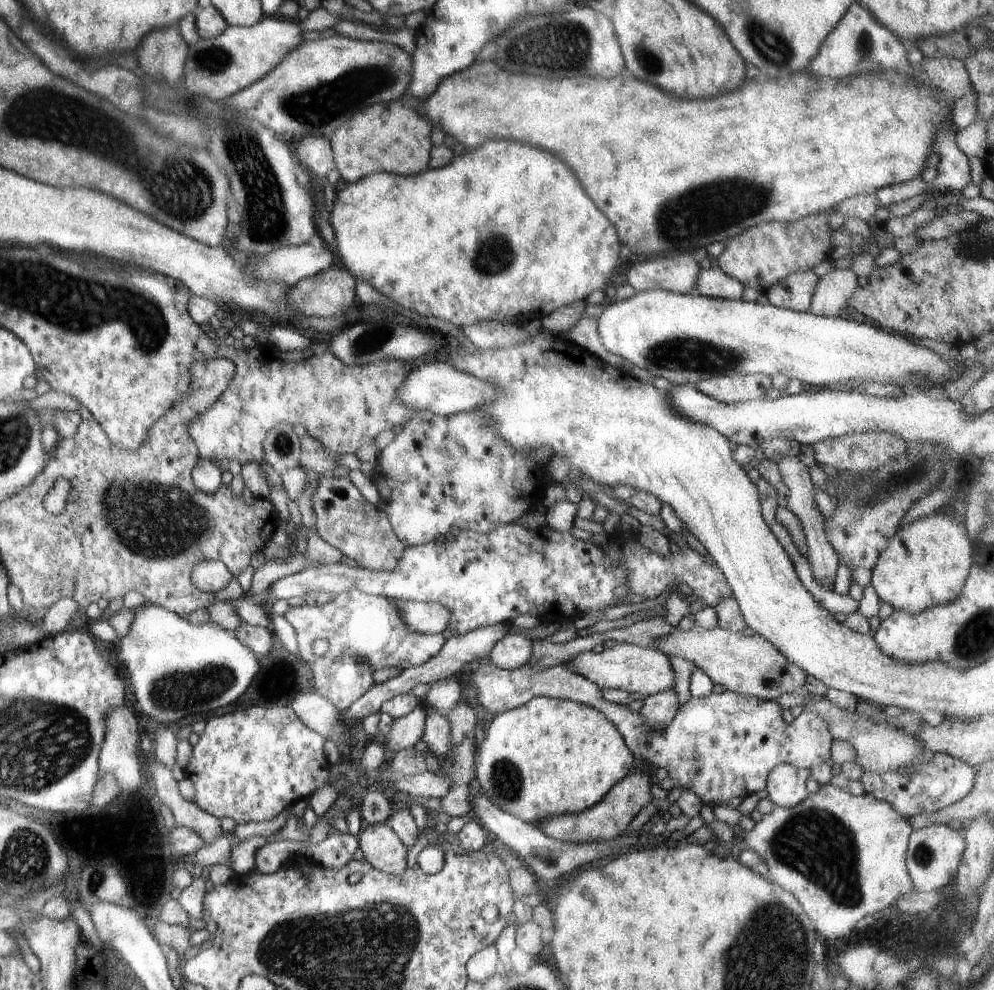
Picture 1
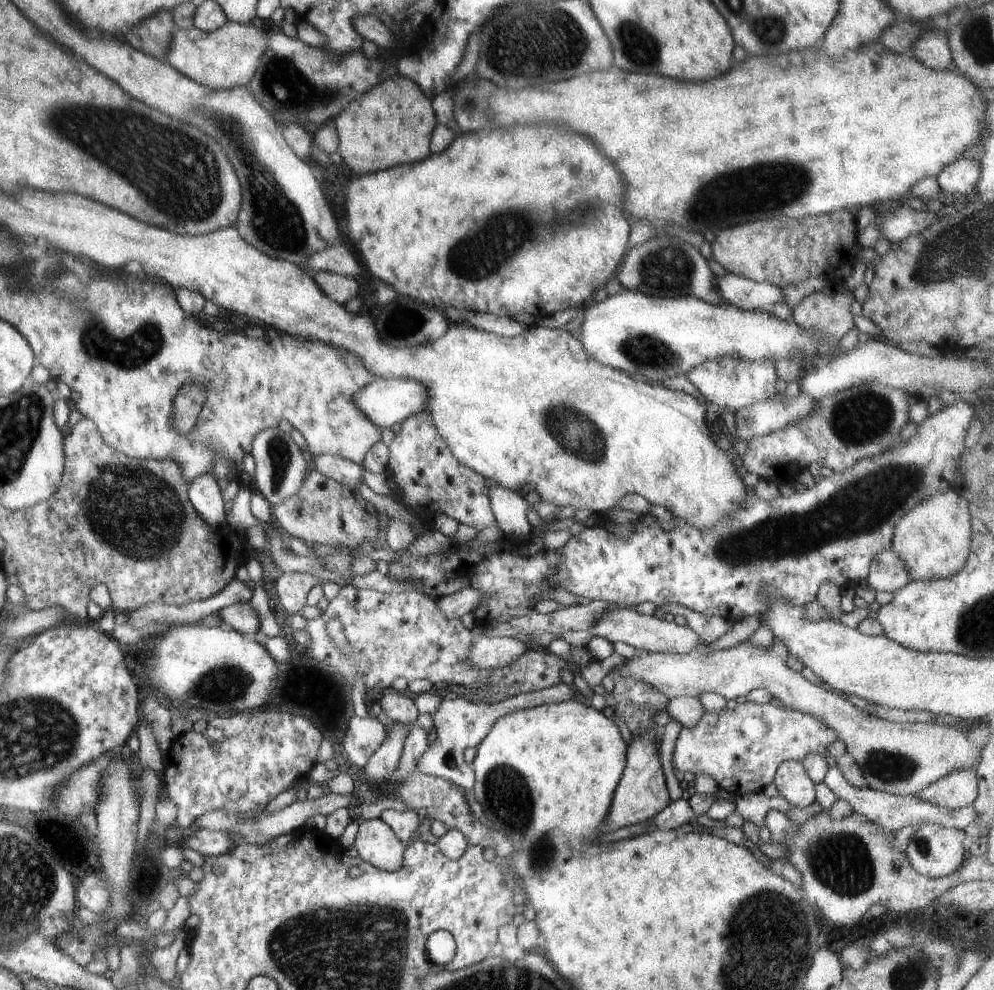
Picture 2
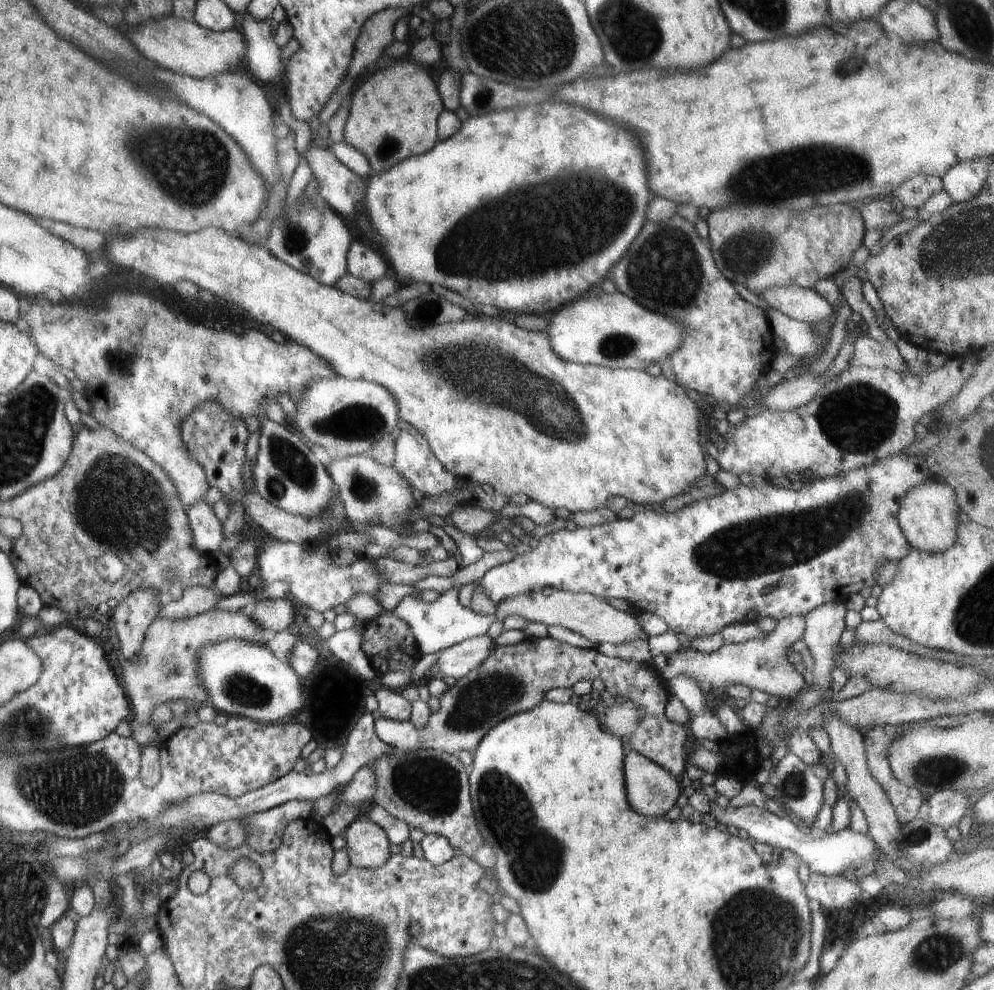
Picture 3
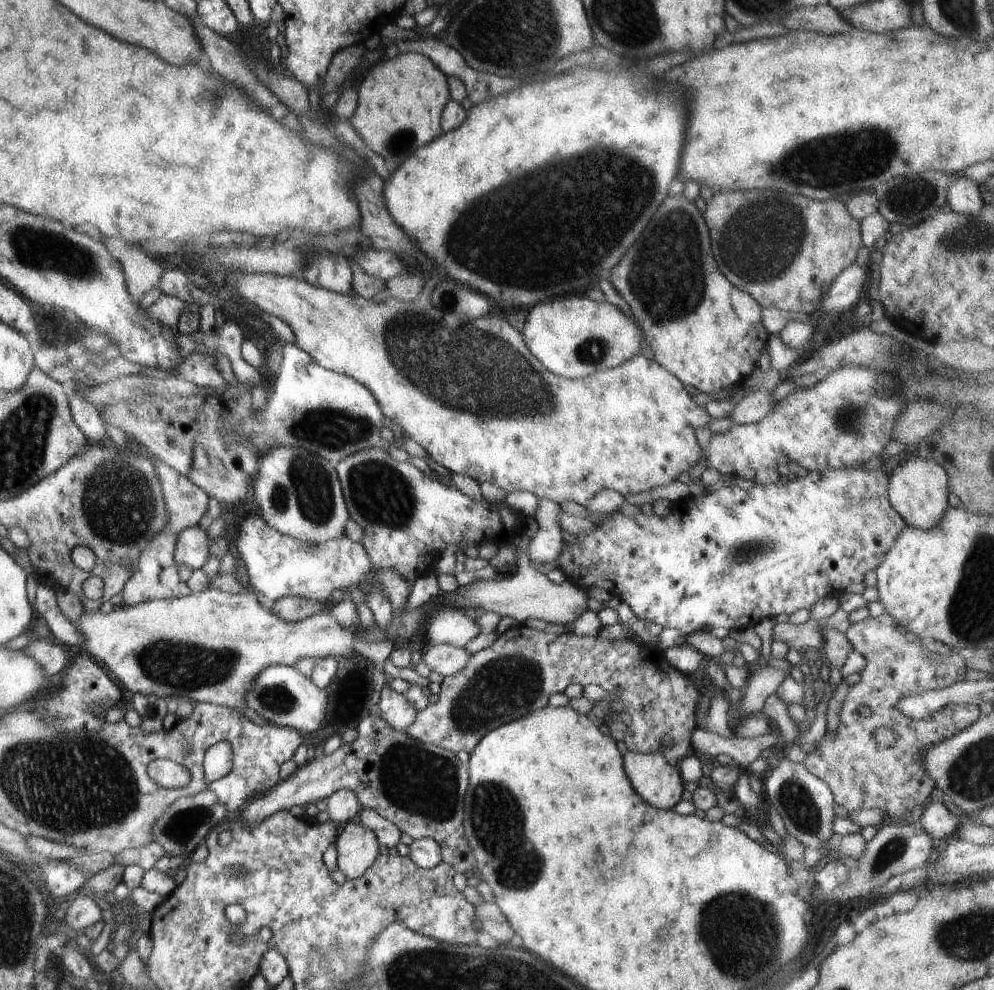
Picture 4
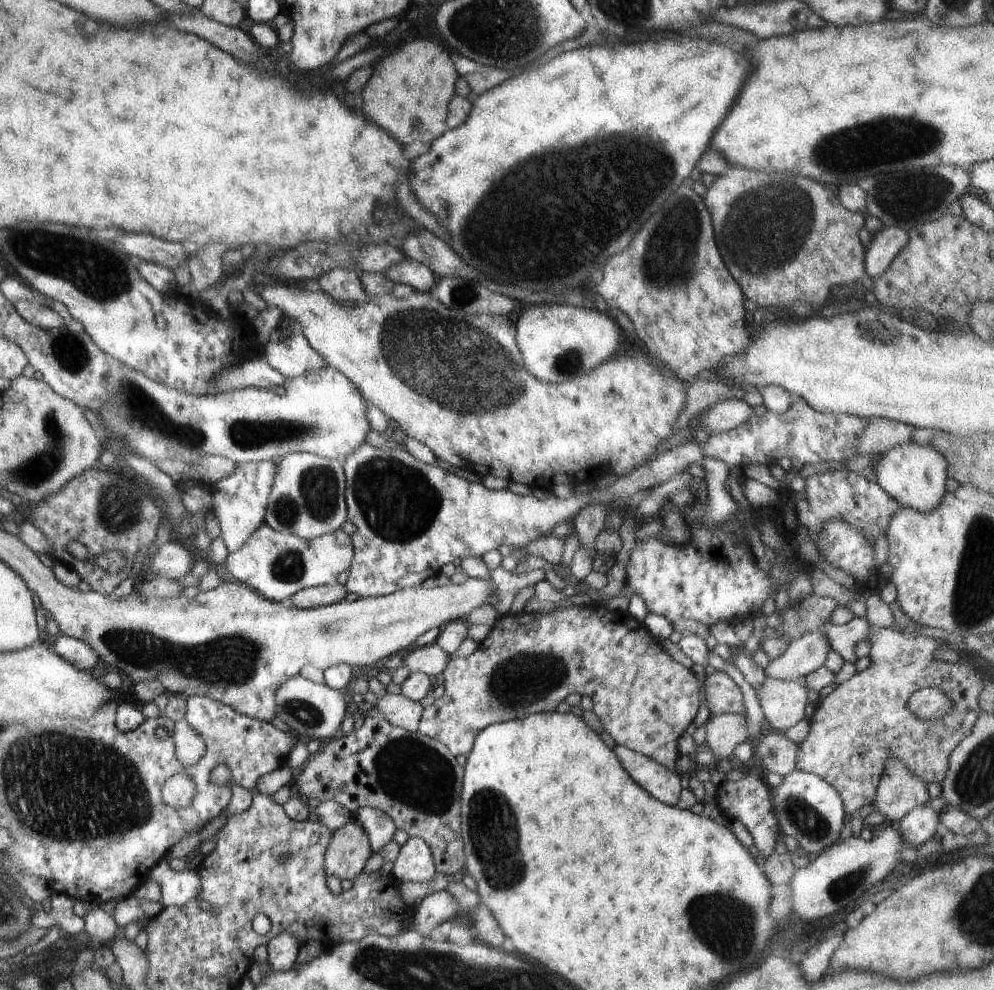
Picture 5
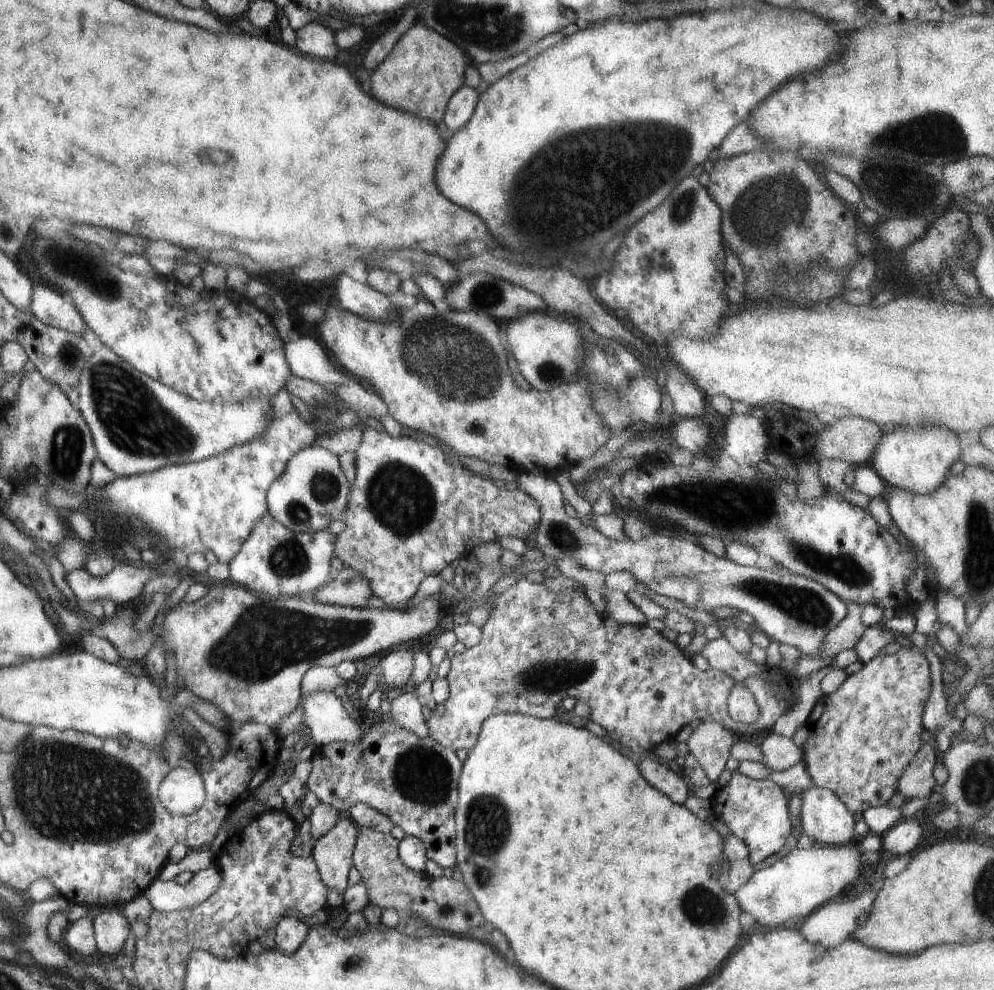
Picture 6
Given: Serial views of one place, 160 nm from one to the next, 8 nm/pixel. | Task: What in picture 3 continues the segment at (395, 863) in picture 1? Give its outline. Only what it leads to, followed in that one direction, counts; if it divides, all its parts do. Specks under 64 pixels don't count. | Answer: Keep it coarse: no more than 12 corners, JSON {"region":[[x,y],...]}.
{"region":[[359,817],[342,834],[350,866],[382,868],[390,858],[384,830]]}

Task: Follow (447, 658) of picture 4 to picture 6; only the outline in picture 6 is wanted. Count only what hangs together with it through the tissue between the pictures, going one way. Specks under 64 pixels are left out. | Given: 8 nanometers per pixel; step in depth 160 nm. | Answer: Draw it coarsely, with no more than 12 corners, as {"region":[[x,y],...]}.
{"region":[[396,650],[380,660],[385,692],[411,680],[414,650]]}

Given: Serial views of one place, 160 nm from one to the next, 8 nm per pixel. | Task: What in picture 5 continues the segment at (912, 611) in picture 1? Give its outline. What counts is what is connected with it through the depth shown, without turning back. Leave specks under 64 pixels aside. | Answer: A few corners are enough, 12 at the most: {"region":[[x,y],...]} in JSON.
{"region":[[909,443],[876,457],[877,484],[916,512],[938,507],[948,464]]}

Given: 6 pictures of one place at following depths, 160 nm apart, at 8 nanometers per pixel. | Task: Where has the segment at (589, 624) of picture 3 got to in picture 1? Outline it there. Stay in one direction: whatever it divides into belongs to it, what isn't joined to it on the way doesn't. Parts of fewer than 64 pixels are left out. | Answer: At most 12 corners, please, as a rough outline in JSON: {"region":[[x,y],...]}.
{"region":[[692,628],[656,650],[724,689],[775,701],[807,674],[763,636]]}

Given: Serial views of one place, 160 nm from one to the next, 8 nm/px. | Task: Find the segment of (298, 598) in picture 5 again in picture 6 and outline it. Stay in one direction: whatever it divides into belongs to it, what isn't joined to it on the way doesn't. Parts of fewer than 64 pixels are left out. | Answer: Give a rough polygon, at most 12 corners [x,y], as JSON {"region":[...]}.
{"region":[[349,567],[314,594],[314,602],[364,608],[370,582]]}

